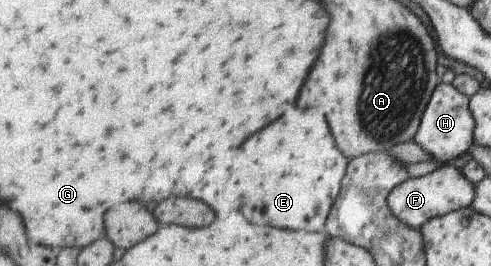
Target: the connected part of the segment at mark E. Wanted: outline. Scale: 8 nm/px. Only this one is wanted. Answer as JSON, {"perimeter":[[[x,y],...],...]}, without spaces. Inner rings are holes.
{"perimeter":[[[291,108],[267,130],[251,136],[251,140],[243,144],[243,152],[223,152],[223,156],[215,156],[215,174],[209,178],[207,184],[215,184],[219,196],[207,196],[205,202],[211,204],[211,208],[215,208],[217,216],[221,218],[225,218],[225,214],[231,214],[233,210],[241,210],[245,204],[253,204],[251,210],[257,212],[257,216],[253,218],[263,220],[269,226],[325,233],[327,220],[339,199],[345,168],[347,158],[339,152],[335,144],[325,112],[321,108]]]}

